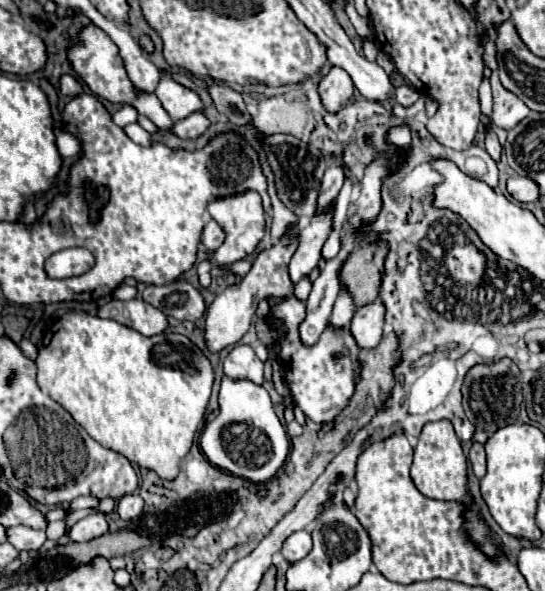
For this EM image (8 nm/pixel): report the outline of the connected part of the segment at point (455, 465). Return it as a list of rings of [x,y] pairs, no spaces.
[[[439,420],[423,426],[419,442],[415,446],[415,458],[411,464],[411,478],[417,490],[433,500],[463,500],[467,494],[467,460],[461,450],[461,442],[455,436],[451,422]]]

